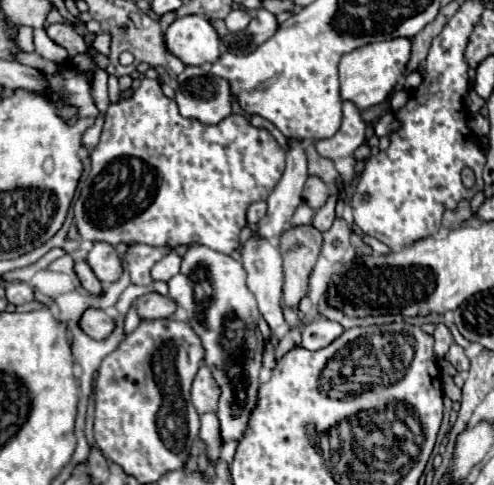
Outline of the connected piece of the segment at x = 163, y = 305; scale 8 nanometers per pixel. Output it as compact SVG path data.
M149 292L141 298L137 298L133 308L137 310L141 320L155 320L155 318L169 318L175 312L177 304L167 296L161 296L157 292Z

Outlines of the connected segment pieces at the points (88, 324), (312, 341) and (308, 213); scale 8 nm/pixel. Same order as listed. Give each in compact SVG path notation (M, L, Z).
M87 308L79 318L79 328L89 334L93 340L103 340L113 330L113 318L109 318L99 308Z
M321 318L319 322L309 324L309 326L303 328L301 346L305 350L321 350L321 348L329 346L341 332L343 332L343 328L337 322Z
M301 204L301 206L295 210L295 214L293 214L293 218L291 218L289 228L297 228L297 226L305 226L305 224L309 224L311 216L313 216L313 210L309 210L309 206Z

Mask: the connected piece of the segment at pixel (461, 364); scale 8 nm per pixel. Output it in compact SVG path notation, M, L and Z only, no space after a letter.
M451 344L449 352L447 352L447 360L455 366L455 370L457 370L457 372L465 372L465 370L469 368L469 360L467 360L467 356L465 356L463 348L461 348L461 346L457 346L457 344Z

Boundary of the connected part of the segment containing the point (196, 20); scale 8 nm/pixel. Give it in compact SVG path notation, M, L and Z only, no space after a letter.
M181 16L165 32L167 50L191 66L213 64L219 58L219 36L203 16Z

